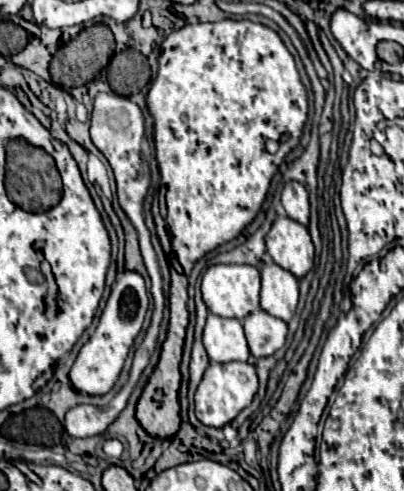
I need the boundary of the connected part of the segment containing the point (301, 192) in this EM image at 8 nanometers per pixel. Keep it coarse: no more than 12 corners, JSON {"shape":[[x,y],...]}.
{"shape":[[287,181],[281,203],[301,225],[309,223],[309,193],[305,185]]}

